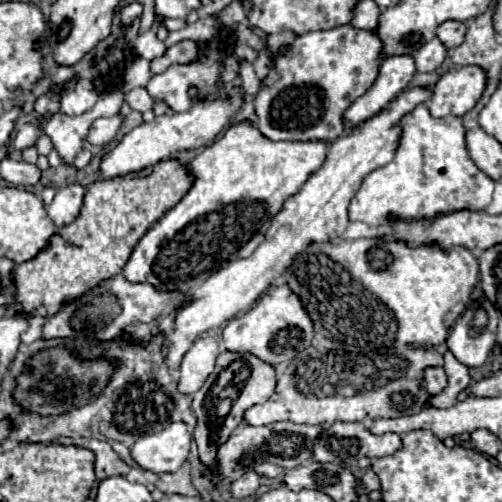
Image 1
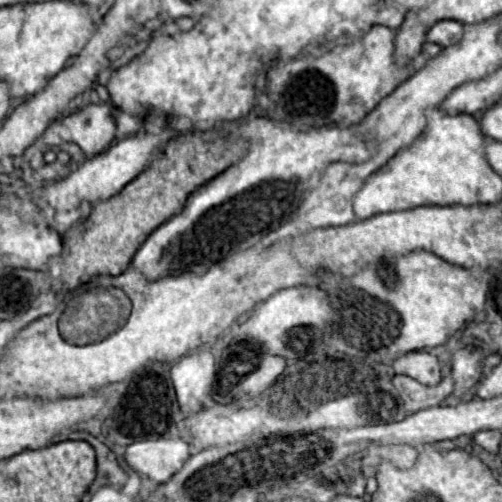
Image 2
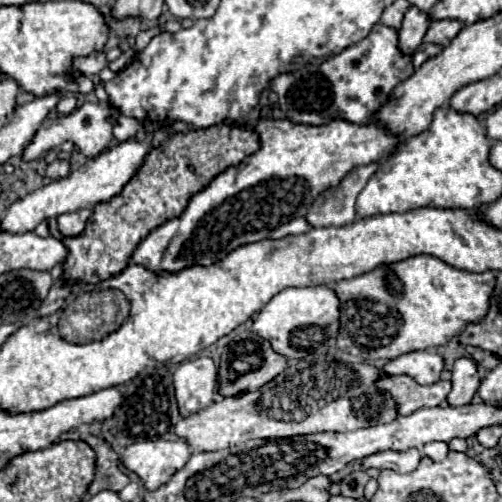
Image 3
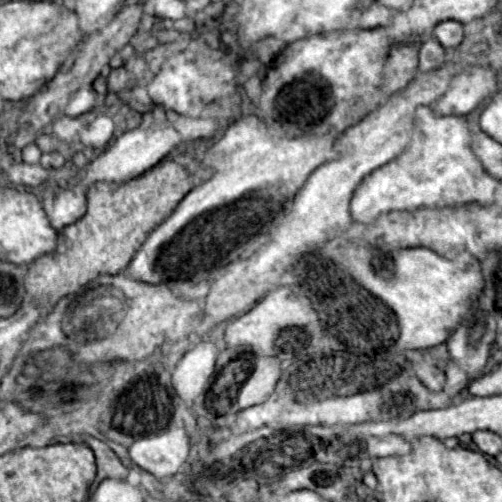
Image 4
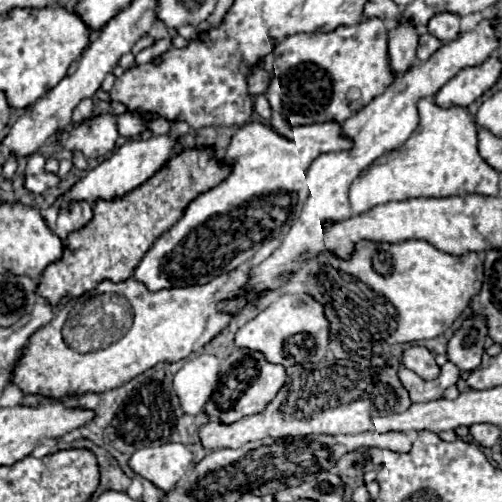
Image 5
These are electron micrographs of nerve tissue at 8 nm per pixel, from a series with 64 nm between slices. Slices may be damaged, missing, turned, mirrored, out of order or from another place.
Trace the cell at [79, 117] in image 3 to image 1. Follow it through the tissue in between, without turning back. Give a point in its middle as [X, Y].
[104, 130]

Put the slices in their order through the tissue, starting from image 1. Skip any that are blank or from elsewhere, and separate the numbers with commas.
1, 4, 5, 2, 3

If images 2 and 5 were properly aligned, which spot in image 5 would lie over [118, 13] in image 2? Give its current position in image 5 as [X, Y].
[121, 21]

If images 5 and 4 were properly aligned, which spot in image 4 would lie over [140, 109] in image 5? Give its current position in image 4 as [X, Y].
[137, 101]

